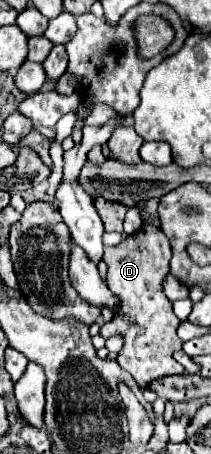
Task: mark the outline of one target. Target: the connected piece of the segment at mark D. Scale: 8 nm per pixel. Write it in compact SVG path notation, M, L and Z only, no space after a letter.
M145 223L139 231L125 235L115 247L105 247L103 261L107 263L107 287L119 299L119 311L111 321L103 323L99 335L109 339L113 335L123 337L123 349L117 355L119 367L133 375L139 387L147 387L149 381L181 375L183 367L173 359L175 351L181 351L183 341L177 337L179 319L173 313L171 301L163 293L163 281L169 275L171 245L157 225Z

